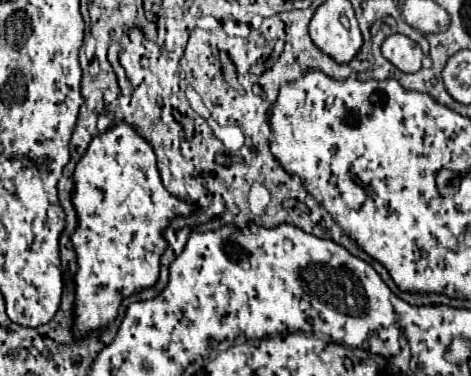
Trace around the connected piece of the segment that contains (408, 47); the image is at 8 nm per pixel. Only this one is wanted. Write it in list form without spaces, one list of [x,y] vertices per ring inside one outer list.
[[[393,34],[389,36],[383,46],[381,46],[383,56],[397,66],[401,72],[417,72],[421,68],[421,60],[423,60],[423,52],[419,48],[419,44],[415,44],[411,38],[403,36],[403,34]]]

